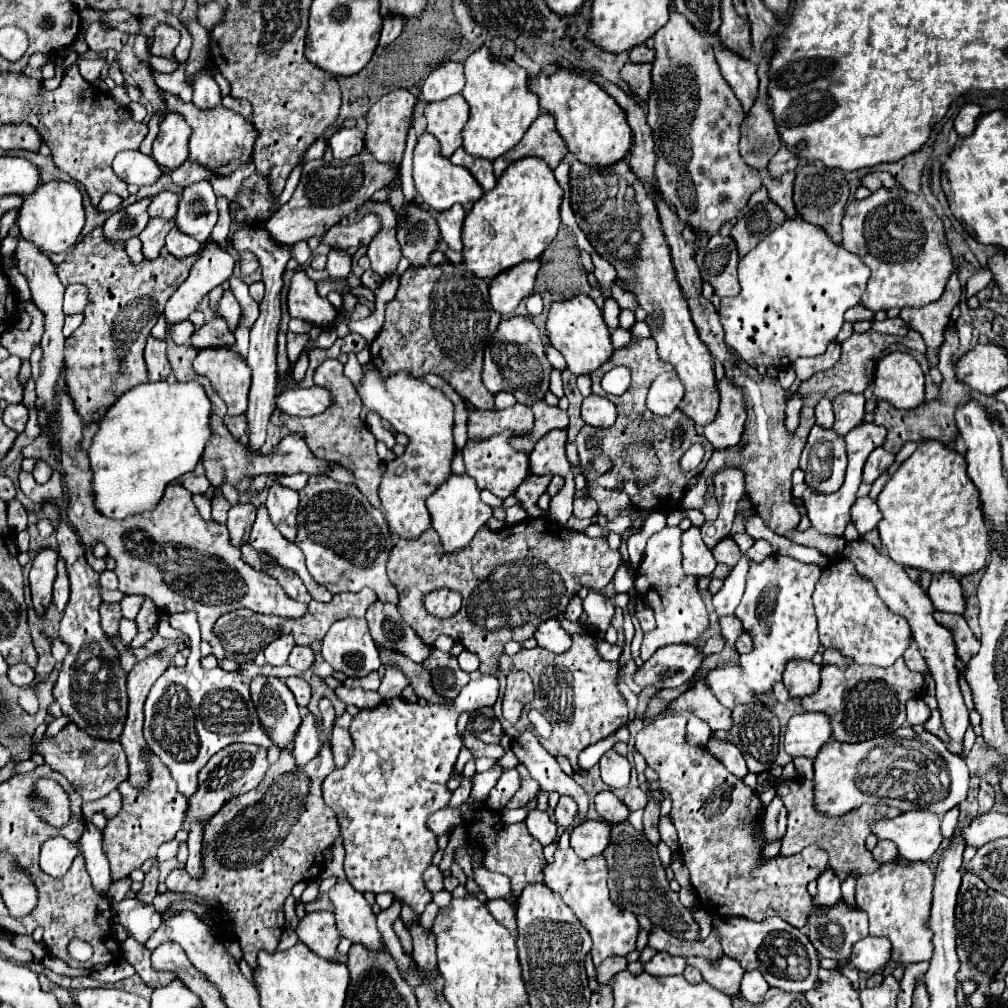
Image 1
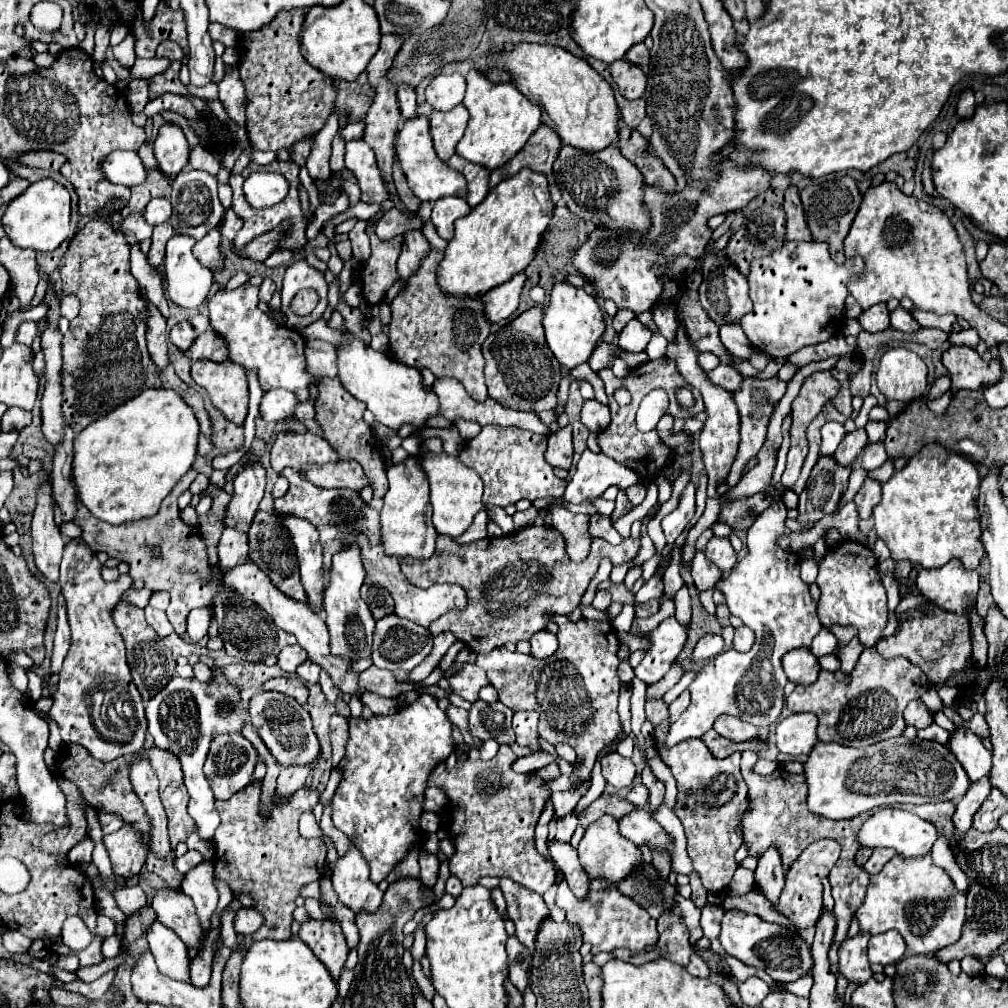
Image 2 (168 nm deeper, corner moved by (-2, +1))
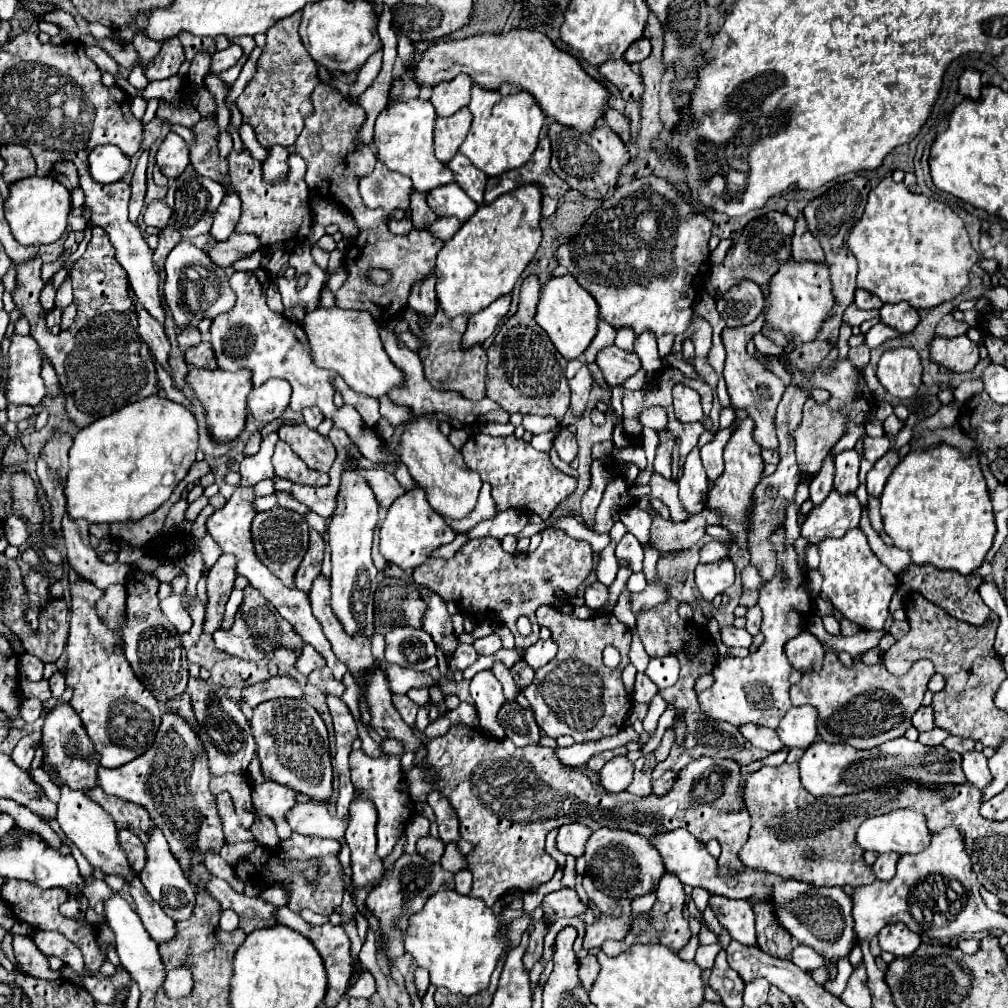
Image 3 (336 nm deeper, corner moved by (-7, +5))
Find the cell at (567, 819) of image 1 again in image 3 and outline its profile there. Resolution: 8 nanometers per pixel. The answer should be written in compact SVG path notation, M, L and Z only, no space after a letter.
M570 823L570 825L562 825L558 829L558 849L562 853L570 853L574 857L580 857L584 853L584 843L590 837L592 829L580 825L580 823Z

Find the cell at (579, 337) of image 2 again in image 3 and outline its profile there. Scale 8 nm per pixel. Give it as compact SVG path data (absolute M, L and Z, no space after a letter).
M562 275L562 277L552 277L544 285L542 297L538 303L536 321L548 333L558 353L570 361L570 359L578 359L588 349L594 335L598 333L600 309L594 297L584 287L580 287L572 275Z

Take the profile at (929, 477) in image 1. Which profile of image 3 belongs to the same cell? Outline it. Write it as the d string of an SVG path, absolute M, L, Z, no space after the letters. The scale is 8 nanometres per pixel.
M946 443L910 451L892 471L880 497L884 531L898 549L910 553L912 563L930 563L962 575L976 571L996 535L992 503L976 457L964 457Z

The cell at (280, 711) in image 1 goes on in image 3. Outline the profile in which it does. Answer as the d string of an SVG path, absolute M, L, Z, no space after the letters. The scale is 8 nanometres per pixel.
M304 699L264 701L254 709L252 729L256 753L266 779L288 785L312 801L326 801L332 795L332 765L328 731L316 709Z

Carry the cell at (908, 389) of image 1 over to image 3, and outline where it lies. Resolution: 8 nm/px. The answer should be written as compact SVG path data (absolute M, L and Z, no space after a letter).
M898 347L886 351L876 369L882 387L896 399L910 399L922 383L920 355L912 347Z

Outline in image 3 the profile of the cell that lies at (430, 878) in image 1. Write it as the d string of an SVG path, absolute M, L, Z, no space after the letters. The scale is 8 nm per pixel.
M432 835L420 839L416 847L418 847L418 853L420 853L424 859L432 861L432 863L438 863L440 857L442 857L442 853L444 853L444 843L442 843L440 839L434 839Z

